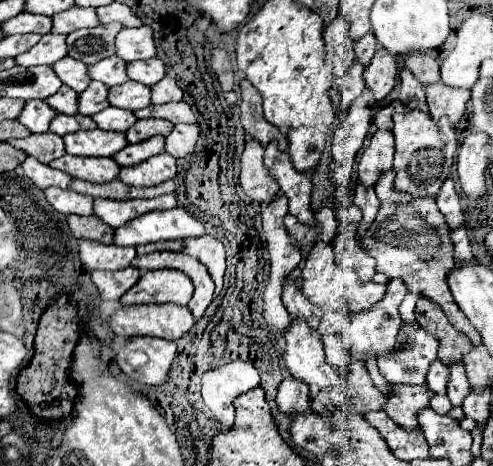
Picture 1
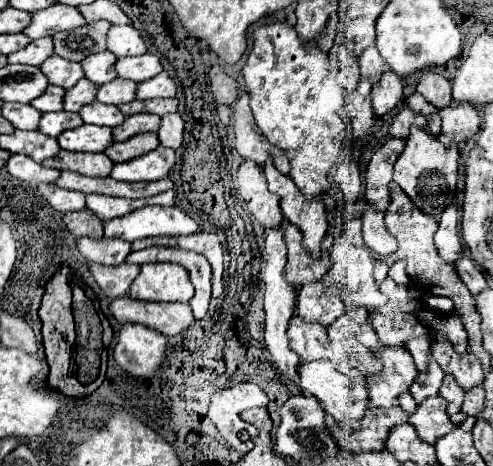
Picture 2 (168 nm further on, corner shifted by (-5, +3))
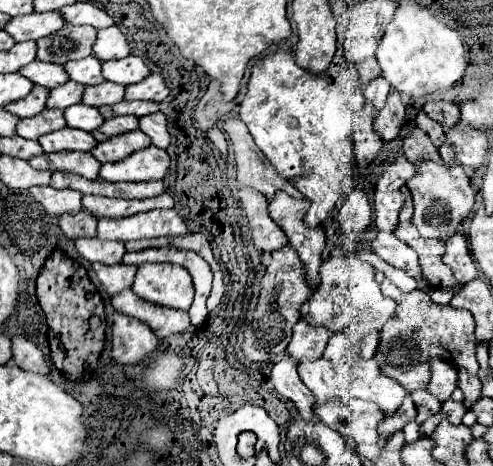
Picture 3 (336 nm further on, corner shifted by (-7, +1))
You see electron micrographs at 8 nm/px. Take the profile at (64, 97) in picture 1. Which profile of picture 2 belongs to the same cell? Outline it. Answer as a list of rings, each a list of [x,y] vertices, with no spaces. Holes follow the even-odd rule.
[[[48,85],[48,89],[36,97],[30,105],[42,113],[46,111],[62,111],[62,93],[64,89],[62,87],[54,87],[54,85]]]

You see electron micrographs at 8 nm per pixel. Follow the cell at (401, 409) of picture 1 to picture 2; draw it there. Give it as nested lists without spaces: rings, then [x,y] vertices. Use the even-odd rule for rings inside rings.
[[[440,395],[428,397],[422,405],[418,405],[418,411],[410,415],[408,423],[418,429],[420,439],[428,445],[436,445],[440,437],[456,429],[456,425],[450,421],[446,413],[446,401]]]

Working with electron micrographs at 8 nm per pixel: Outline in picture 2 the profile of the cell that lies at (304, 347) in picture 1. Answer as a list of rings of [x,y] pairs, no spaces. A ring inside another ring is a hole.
[[[328,361],[304,363],[304,365],[300,365],[298,375],[300,375],[300,389],[312,393],[336,423],[338,423],[338,415],[342,415],[342,431],[352,433],[352,431],[360,429],[358,421],[364,417],[364,413],[368,409],[368,389],[366,389],[366,385],[358,385],[358,381],[338,373],[336,367]]]

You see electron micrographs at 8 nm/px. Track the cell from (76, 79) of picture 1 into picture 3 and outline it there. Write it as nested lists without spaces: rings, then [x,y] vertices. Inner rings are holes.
[[[34,61],[28,67],[22,67],[20,73],[26,75],[36,85],[42,85],[42,87],[48,87],[48,89],[54,89],[54,87],[64,85],[68,81],[68,73],[64,71],[62,65],[44,63],[44,61]]]

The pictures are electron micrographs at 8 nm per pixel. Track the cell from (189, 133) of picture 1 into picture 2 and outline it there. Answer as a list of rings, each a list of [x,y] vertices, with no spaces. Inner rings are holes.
[[[168,113],[160,121],[158,129],[158,141],[164,147],[178,149],[182,145],[182,131],[184,131],[184,121],[178,113]]]

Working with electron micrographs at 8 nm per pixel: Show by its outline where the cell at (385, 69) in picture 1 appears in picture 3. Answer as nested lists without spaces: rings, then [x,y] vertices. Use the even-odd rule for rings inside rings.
[[[392,89],[384,109],[380,109],[374,117],[374,131],[384,141],[392,141],[400,133],[400,127],[404,125],[404,117],[406,117],[406,107],[400,99],[400,93]]]

